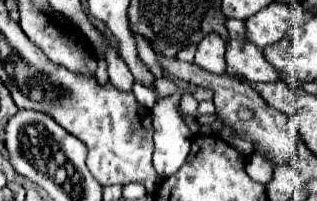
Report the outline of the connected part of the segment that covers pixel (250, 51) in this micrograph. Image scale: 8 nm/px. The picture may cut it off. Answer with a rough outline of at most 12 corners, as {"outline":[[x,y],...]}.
{"outline":[[244,20],[226,22],[226,72],[248,82],[278,82],[280,70],[246,40]]}

